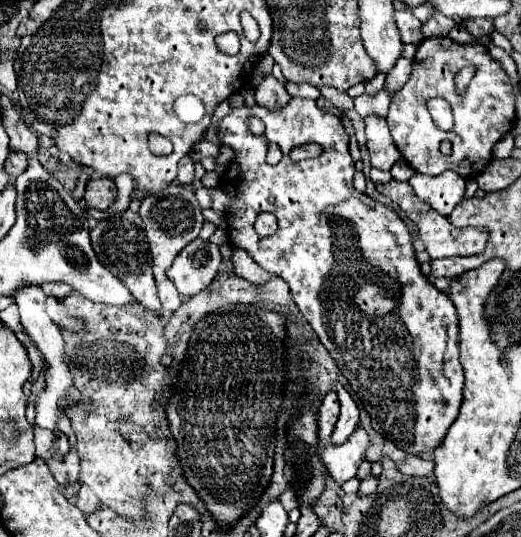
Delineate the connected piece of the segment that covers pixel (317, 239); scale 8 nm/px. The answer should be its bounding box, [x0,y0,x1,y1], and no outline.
[218,97,462,455]

